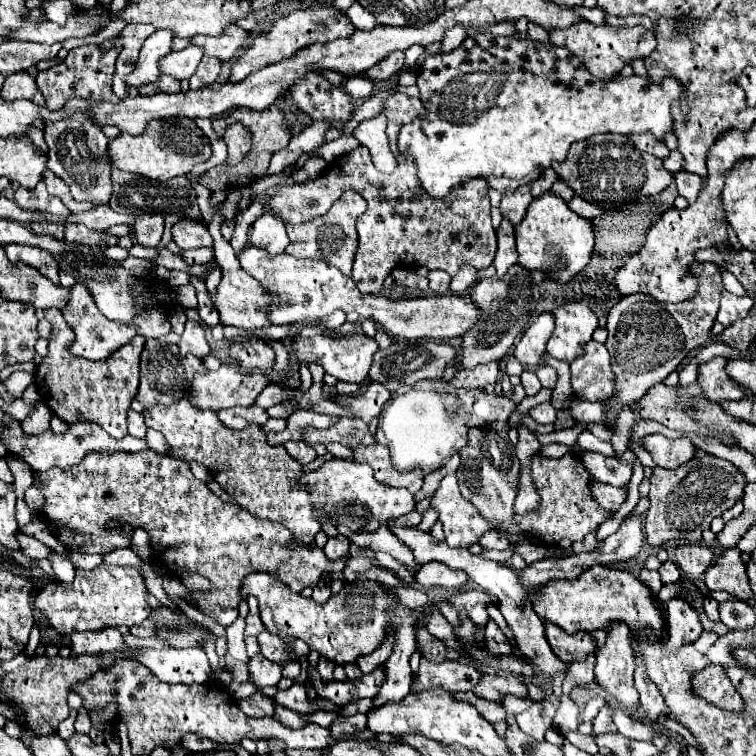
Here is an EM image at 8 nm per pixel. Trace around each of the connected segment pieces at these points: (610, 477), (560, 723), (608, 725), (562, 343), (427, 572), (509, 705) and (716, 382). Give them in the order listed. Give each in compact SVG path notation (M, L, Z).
M586 451L580 459L596 481L608 483L612 487L628 485L633 474L633 466L628 461L622 461L622 457L608 457L596 451Z
M570 697L566 701L568 701L568 705L564 705L564 701L560 701L560 707L558 707L558 713L556 713L556 719L554 719L554 727L562 735L566 735L568 731L576 731L578 723L580 723L578 707L572 703Z
M602 707L600 713L592 721L594 731L592 735L602 735L602 733L616 733L616 725L612 723L612 715L608 715L608 707Z
M564 303L552 311L556 319L556 329L548 339L546 351L562 361L572 363L580 353L584 343L592 339L598 327L598 317L584 303Z
M428 563L416 571L416 583L422 587L440 585L452 589L452 587L460 587L466 579L468 575L464 575L464 571L452 571L442 563Z
M508 697L502 705L506 707L508 713L520 713L520 711L524 711L524 707L528 707L528 703L532 703L532 699L516 699L516 697Z
M714 357L708 363L702 363L698 369L698 385L712 401L722 399L742 399L742 389L738 383L726 373L726 357Z

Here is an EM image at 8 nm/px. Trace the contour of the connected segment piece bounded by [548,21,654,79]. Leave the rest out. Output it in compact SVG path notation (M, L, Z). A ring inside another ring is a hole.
M578 21L568 29L548 31L552 45L566 45L574 55L580 55L592 71L592 75L600 79L610 79L620 73L622 65L634 57L646 57L652 51L652 31L636 25L636 27L610 27L610 25L594 25L590 21Z

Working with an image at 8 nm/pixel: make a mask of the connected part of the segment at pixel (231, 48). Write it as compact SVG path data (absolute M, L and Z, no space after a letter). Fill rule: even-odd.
M238 25L226 27L220 37L210 37L210 35L196 35L192 39L192 45L204 47L208 57L220 57L222 61L230 61L246 43L248 43L250 33Z

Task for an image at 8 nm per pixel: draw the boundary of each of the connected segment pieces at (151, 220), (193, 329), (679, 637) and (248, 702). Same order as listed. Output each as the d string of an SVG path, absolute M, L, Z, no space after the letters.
M144 213L136 217L134 233L140 245L156 247L162 239L162 229L164 229L164 217L160 213Z
M186 321L186 329L182 333L180 339L180 353L182 355L196 355L196 357L204 357L210 353L208 341L206 341L206 327L198 321Z
M672 599L666 603L666 613L668 613L668 625L670 625L670 635L668 641L664 641L664 651L666 653L678 653L678 649L686 643L694 643L696 637L702 631L702 623L698 619L698 613L692 611L692 607L684 599Z
M256 691L252 697L238 703L248 717L268 717L274 715L274 699Z

